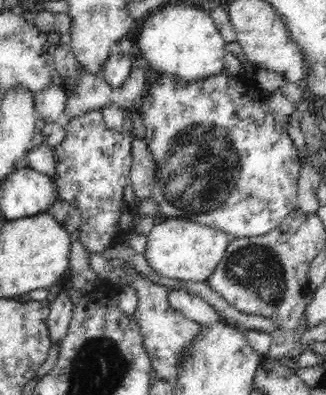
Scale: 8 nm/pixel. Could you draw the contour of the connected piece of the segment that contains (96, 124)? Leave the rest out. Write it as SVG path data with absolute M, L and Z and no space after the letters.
M101 110L74 117L64 127L64 141L53 149L58 197L80 210L82 223L77 240L82 242L85 251L103 253L123 238L116 235L115 223L124 201L124 189L130 183L132 140L135 136L126 133L124 130L127 128L119 131L108 128Z

